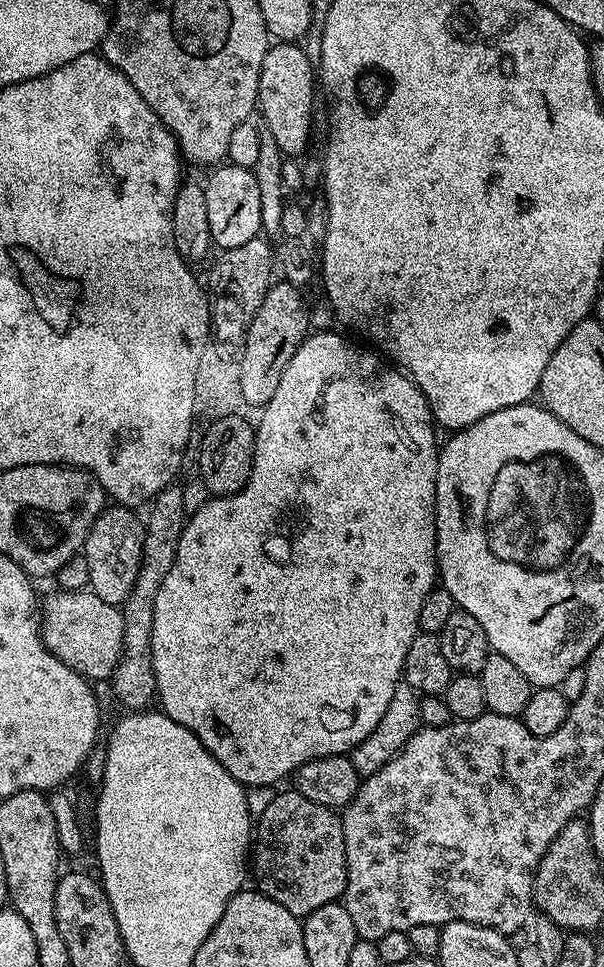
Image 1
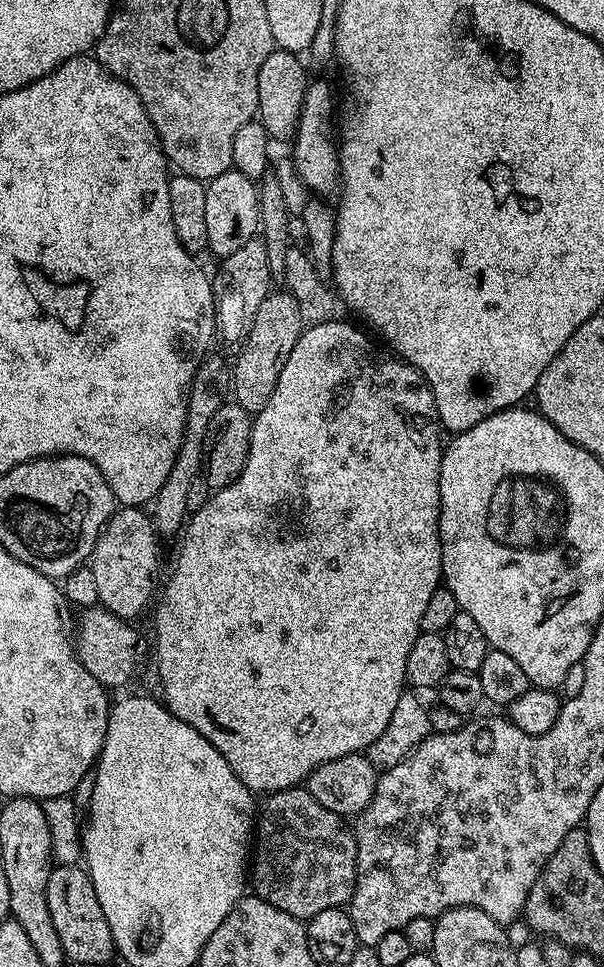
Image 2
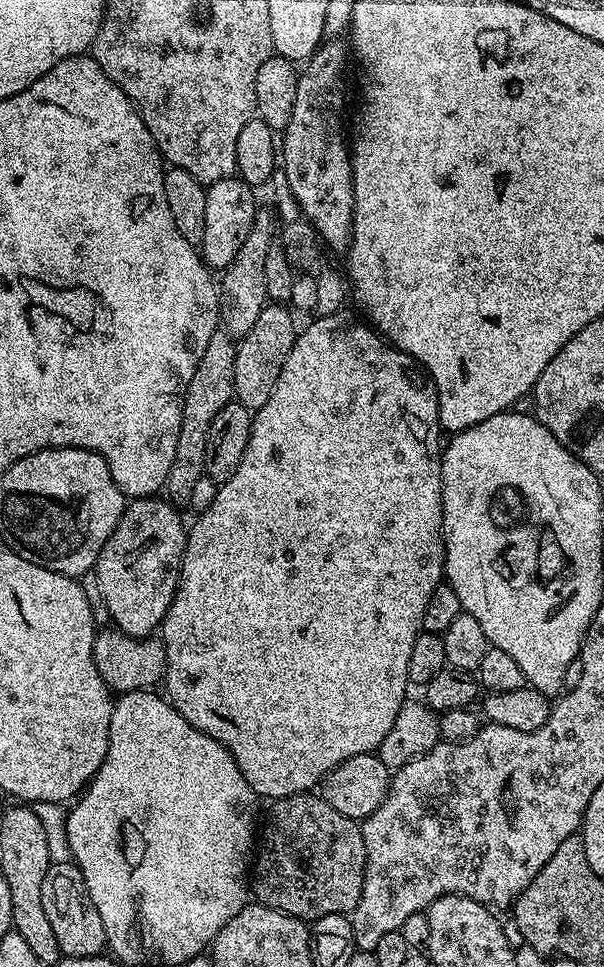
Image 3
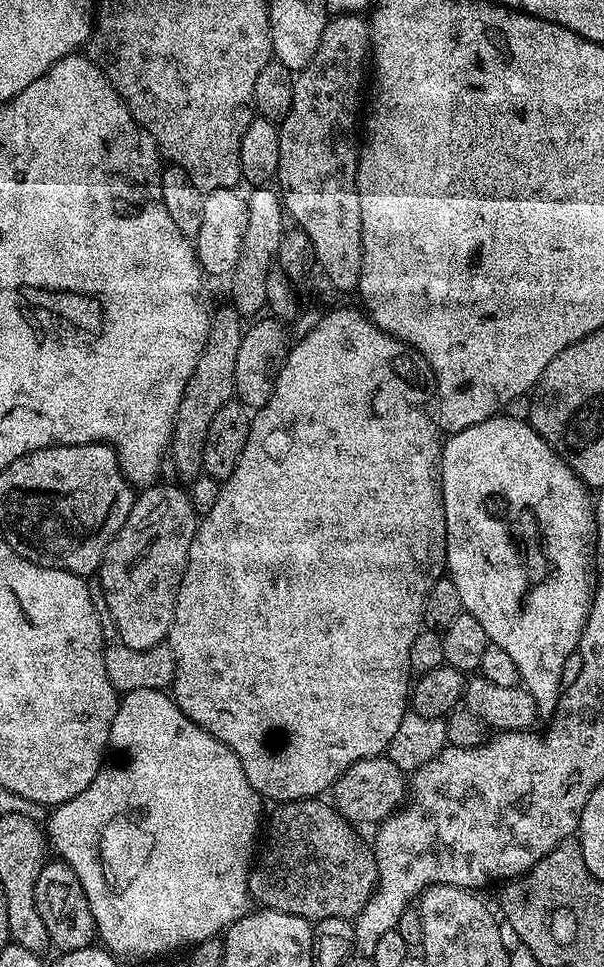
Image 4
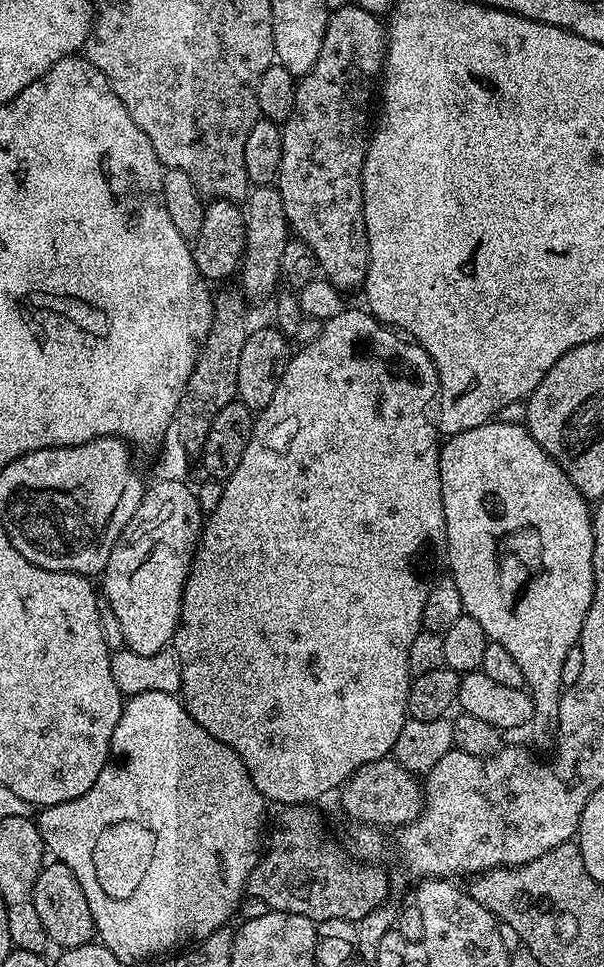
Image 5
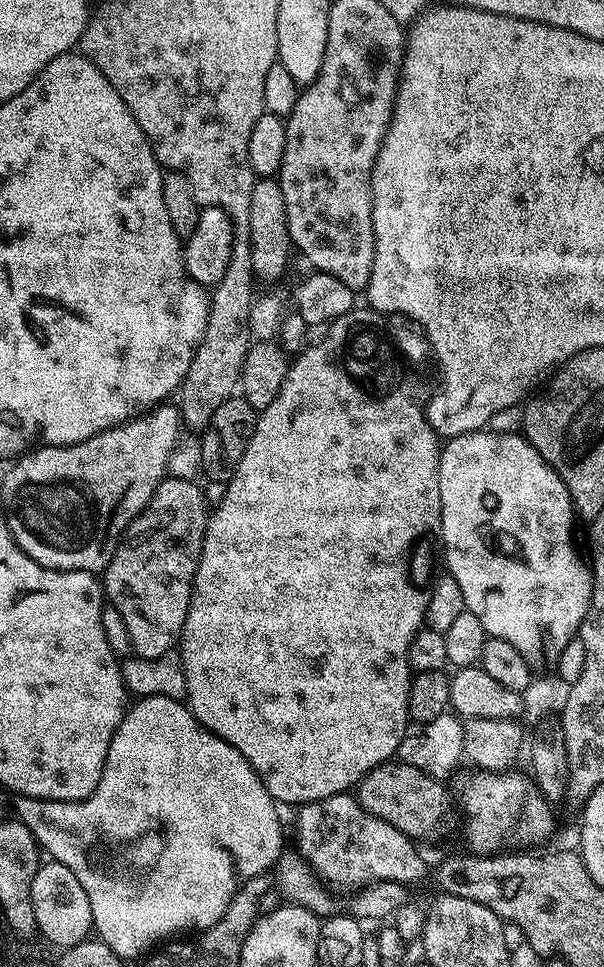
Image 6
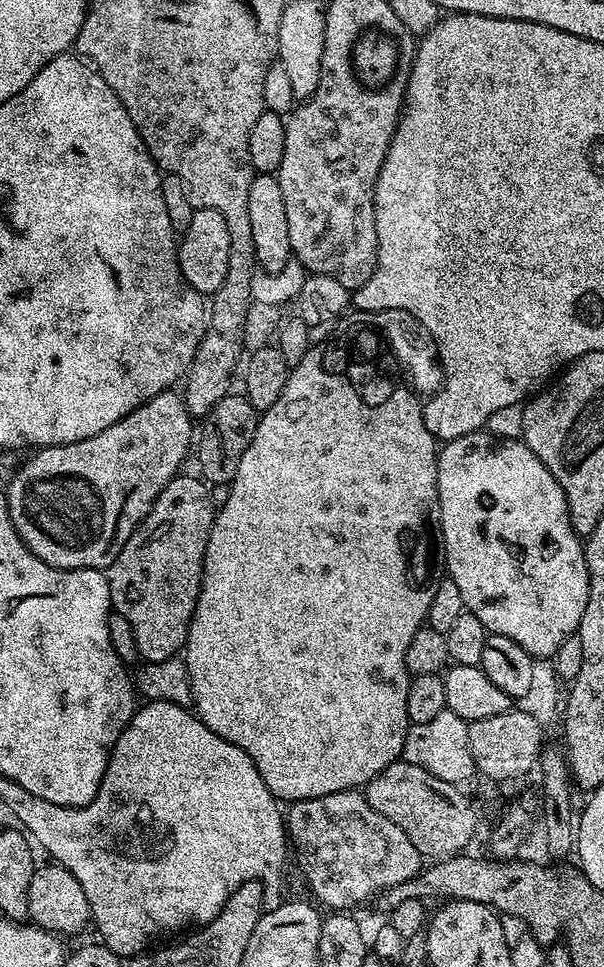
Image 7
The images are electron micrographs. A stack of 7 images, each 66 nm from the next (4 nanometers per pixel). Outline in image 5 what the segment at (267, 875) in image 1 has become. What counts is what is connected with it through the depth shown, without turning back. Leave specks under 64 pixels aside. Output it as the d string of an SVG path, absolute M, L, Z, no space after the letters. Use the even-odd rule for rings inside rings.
M289 805L276 820L266 844L261 860L251 871L247 893L260 898L264 905L275 911L298 914L310 918L317 924L330 918L342 918L352 923L368 916L374 909L381 907L387 900L390 884L387 876L378 868L358 866L347 858L343 850L334 842L326 840L322 828L322 818L311 805Z

